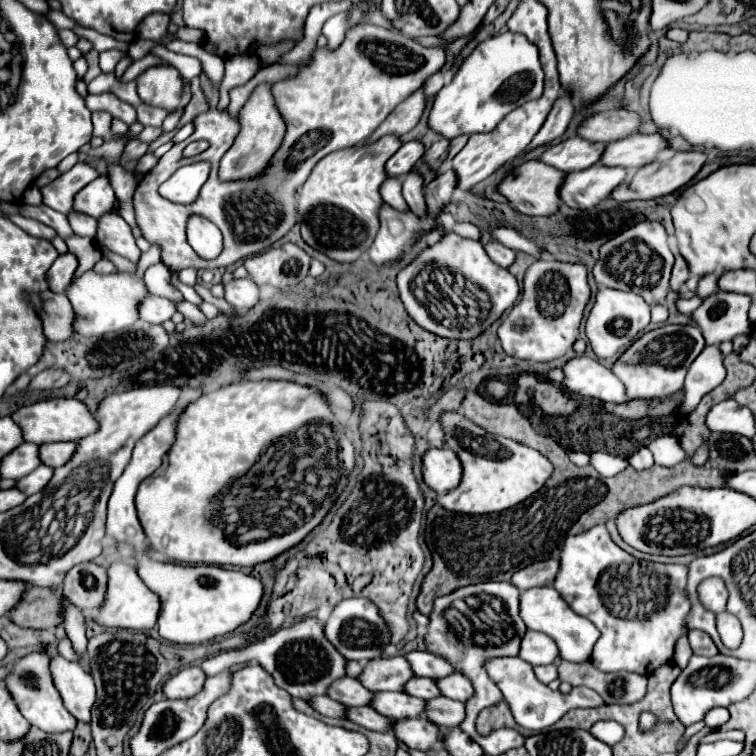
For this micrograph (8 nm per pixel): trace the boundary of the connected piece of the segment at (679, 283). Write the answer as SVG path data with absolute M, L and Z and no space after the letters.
M674 252L674 256L676 256L676 262L674 262L674 268L672 268L670 286L672 286L674 292L678 292L678 290L684 286L684 282L688 280L688 264L686 264L686 260L680 256L680 252Z

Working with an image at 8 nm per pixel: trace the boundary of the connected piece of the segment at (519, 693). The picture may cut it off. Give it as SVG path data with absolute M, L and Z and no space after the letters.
M514 656L514 658L494 658L494 660L486 662L486 670L488 670L490 678L496 682L496 686L502 690L504 700L506 700L516 724L522 726L522 728L528 728L532 732L540 732L540 730L556 724L572 708L596 708L596 706L604 704L602 698L590 688L573 687L572 692L569 692L566 696L560 694L560 692L550 690L546 684L536 680L536 676L532 672L532 666L518 656Z

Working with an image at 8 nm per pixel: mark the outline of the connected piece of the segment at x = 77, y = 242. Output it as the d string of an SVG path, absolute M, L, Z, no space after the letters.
M72 234L68 240L64 240L68 250L72 254L78 256L78 270L76 270L76 276L80 276L82 272L90 270L100 258L102 258L102 250L100 246L96 244L96 238L86 238L86 236L76 236Z

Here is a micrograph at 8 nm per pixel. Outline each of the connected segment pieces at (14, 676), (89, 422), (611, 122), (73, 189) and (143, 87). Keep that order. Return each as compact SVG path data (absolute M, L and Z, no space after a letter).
M30 652L24 658L20 658L4 678L4 684L8 692L12 692L12 700L16 700L16 706L20 708L20 714L36 728L48 734L56 732L68 732L74 730L78 720L66 712L60 700L60 692L56 692L56 686L52 684L52 674L50 674L50 656L44 652Z
M52 398L30 406L22 406L12 414L12 420L20 426L24 442L32 442L38 446L46 442L66 442L66 440L74 442L96 432L98 428L92 412L76 398Z
M624 108L620 110L606 110L588 116L576 130L580 138L588 138L590 142L612 142L618 138L626 138L634 134L640 126L640 118L634 112Z
M78 162L72 170L60 174L54 182L50 182L48 186L42 188L44 204L62 214L68 214L72 210L74 196L96 178L98 178L98 172L94 166L90 166L86 162Z
M170 64L148 68L136 78L136 84L140 100L148 106L166 108L172 112L190 102L190 80L184 80Z

